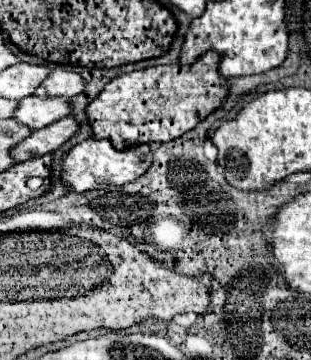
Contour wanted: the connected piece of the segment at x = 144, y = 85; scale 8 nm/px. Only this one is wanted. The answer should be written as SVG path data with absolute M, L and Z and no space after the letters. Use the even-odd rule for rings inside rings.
M210 50L192 66L152 66L114 78L88 106L86 114L94 130L94 138L110 138L118 150L124 150L138 144L170 142L180 138L218 110L228 92L228 80L218 74L218 54Z

